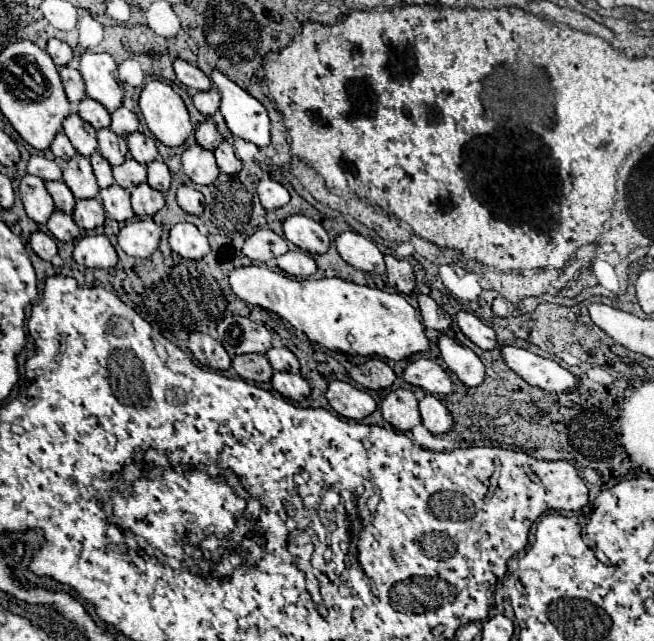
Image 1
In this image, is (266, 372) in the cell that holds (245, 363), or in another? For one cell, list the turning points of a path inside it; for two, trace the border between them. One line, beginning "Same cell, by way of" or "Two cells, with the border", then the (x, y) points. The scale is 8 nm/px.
Same cell, by way of (267, 369)

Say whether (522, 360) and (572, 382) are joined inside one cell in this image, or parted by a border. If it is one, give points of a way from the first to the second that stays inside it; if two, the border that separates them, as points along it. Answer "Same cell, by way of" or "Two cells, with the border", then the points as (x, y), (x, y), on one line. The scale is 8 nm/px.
Same cell, by way of (535, 370), (548, 368)

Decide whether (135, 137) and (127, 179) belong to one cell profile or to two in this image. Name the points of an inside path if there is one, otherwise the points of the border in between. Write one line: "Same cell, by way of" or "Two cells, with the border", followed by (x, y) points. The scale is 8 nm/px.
Two cells, with the border (129, 153), (132, 155), (132, 158), (140, 162), (140, 164), (147, 165)

